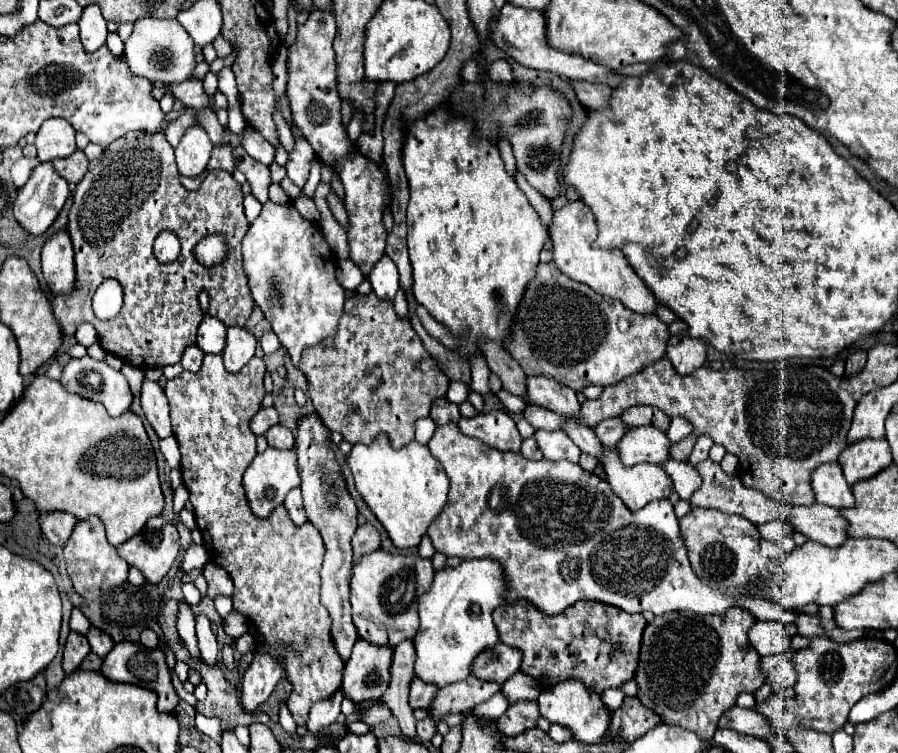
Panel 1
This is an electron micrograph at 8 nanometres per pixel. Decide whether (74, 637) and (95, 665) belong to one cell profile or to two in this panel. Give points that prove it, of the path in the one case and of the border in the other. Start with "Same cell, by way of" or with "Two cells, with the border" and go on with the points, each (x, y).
Two cells, with the border (78, 670), (79, 665), (83, 662), (83, 659), (85, 659), (85, 657), (91, 652)

